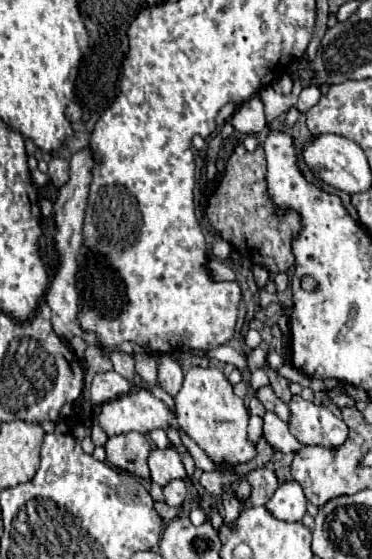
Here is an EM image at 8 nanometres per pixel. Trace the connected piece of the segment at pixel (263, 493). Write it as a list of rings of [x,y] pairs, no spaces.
[[[267,468],[251,470],[245,476],[245,480],[249,480],[249,486],[251,486],[251,492],[243,502],[245,506],[263,506],[263,504],[267,504],[267,500],[273,496],[273,492],[279,486],[275,474]]]

